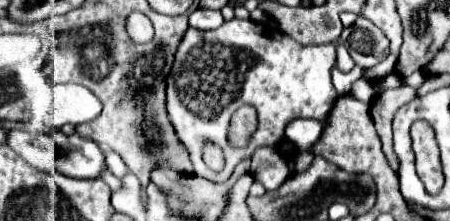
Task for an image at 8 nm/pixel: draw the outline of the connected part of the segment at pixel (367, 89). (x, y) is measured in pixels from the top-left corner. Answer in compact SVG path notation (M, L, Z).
M358 79L352 84L350 94L356 99L371 105L379 92L380 90L376 83Z

